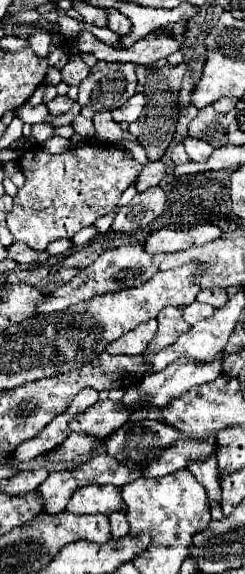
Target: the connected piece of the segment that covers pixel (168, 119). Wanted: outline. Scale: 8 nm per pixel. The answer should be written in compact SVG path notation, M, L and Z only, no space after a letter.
M135 64L135 70L137 70L137 82L141 82L145 86L145 92L143 94L147 98L147 104L145 104L145 108L141 112L141 118L137 122L129 124L129 132L147 150L149 162L155 162L155 160L161 160L161 156L165 154L169 142L173 140L173 132L175 132L177 116L179 116L177 96L179 96L181 82L183 82L183 76L187 72L187 66L183 66L183 64L179 64L179 66L165 64L161 68L155 68L151 64L147 64L147 66Z

